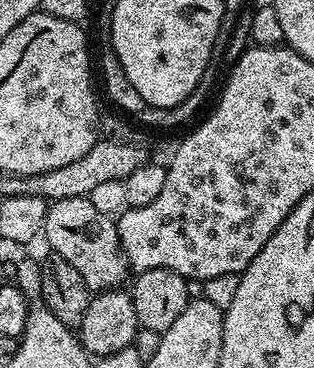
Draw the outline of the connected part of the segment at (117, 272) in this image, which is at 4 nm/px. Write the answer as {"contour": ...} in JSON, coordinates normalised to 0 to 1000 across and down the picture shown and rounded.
{"contour":[[[213,535],[210,543],[159,549],[143,568],[137,649],[156,658],[153,679],[166,690],[201,698],[201,709],[226,709],[226,720],[239,720],[239,731],[252,731],[252,753],[264,753],[287,793],[318,796],[382,783],[395,772],[385,766],[398,755],[404,755],[401,761],[414,755],[417,728],[411,712],[398,707],[398,690],[385,685],[385,658],[373,649],[369,603],[350,587],[318,576],[283,535]]]}

